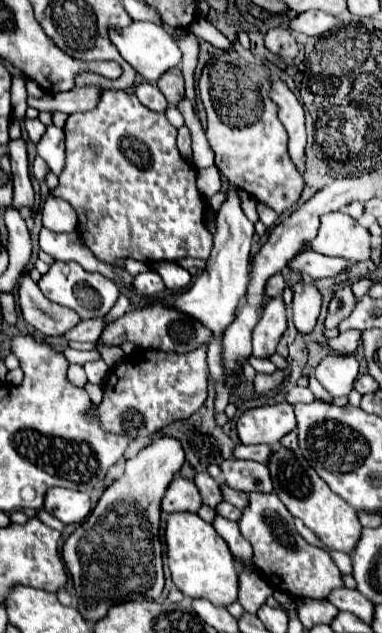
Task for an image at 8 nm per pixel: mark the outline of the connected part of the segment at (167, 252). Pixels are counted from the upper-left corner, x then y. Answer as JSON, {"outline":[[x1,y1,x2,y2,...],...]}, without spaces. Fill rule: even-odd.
{"outline":[[103,91,93,111,69,115,65,125,67,163,51,195,63,197,73,205,79,217,77,231,97,259,107,263,115,263,119,257,131,257,141,263,177,261,183,257,209,259,213,235,203,221,207,201,195,185,197,169,179,155,175,137,177,129,167,121,165,113,149,111,131,91]]}

